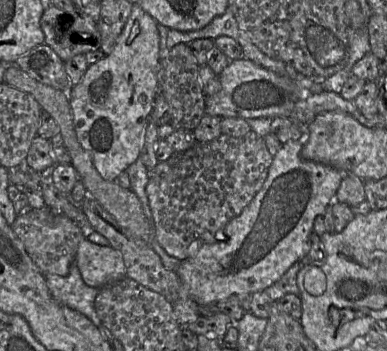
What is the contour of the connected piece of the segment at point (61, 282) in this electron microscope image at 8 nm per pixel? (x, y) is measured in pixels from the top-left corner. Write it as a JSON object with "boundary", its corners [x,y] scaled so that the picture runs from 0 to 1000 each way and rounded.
{"boundary":[[[196,746],[183,752],[171,786],[119,781],[116,792],[134,846],[150,863],[214,895],[251,932],[264,929],[245,877],[258,821],[233,818],[217,803]]]}

